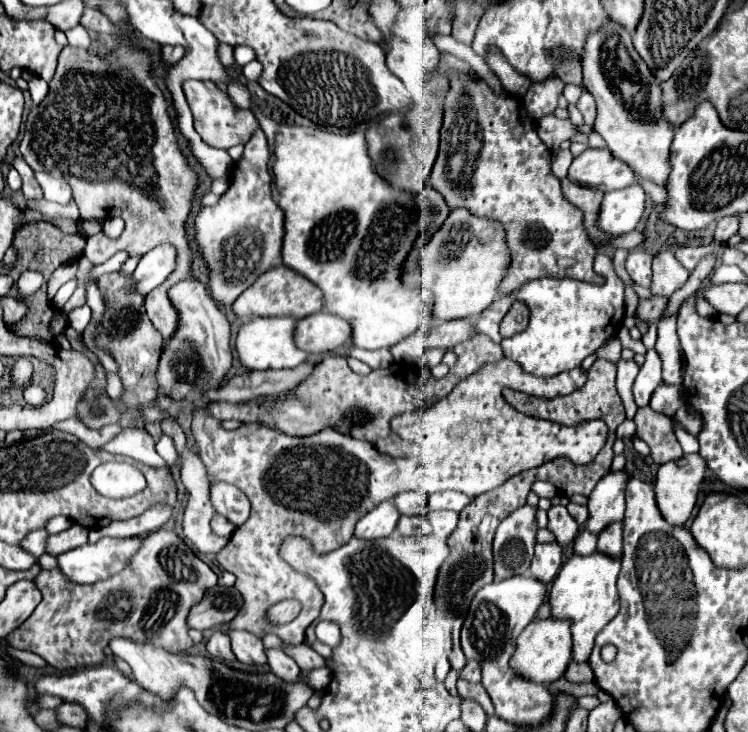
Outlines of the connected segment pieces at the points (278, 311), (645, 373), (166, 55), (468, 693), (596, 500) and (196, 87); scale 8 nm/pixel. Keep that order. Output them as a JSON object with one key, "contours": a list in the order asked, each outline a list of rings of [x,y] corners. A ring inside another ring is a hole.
{"contours":[[[[280,264],[264,272],[248,290],[244,290],[242,296],[232,304],[234,312],[242,320],[250,320],[254,316],[294,316],[294,318],[304,318],[314,312],[320,312],[324,306],[324,294],[316,284],[312,284],[308,278],[302,274],[294,272],[292,268]]],[[[648,350],[646,352],[646,362],[642,364],[640,368],[640,374],[636,376],[636,382],[634,382],[634,400],[636,404],[642,408],[642,406],[648,406],[650,398],[652,398],[652,392],[662,384],[662,364],[660,364],[660,358],[656,354],[656,350]]],[[[164,46],[162,48],[162,60],[168,62],[168,64],[174,64],[174,62],[180,62],[184,58],[184,48],[180,46]]],[[[458,680],[458,694],[462,700],[474,700],[478,702],[488,716],[494,714],[492,700],[488,700],[488,692],[484,692],[482,684],[466,684],[464,680]]],[[[610,472],[608,476],[600,478],[592,496],[588,498],[590,520],[586,528],[594,534],[602,532],[608,524],[620,520],[624,516],[624,500],[626,500],[626,486],[628,486],[628,472]]],[[[186,80],[182,84],[188,106],[194,114],[196,132],[214,148],[228,150],[238,144],[246,144],[254,132],[240,132],[238,116],[222,108],[222,92],[210,92],[210,80]]]]}

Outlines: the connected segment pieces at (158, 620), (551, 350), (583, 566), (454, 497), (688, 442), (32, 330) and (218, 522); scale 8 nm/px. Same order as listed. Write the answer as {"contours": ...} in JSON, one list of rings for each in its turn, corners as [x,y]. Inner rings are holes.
{"contours":[[[[156,530],[144,536],[142,546],[136,556],[132,556],[130,564],[116,574],[114,578],[100,580],[92,586],[76,586],[70,584],[58,568],[42,570],[36,576],[36,586],[42,592],[42,602],[36,606],[34,614],[12,634],[8,634],[6,642],[20,650],[30,650],[42,656],[56,670],[70,670],[78,666],[96,666],[104,662],[104,648],[114,636],[126,636],[134,640],[152,640],[156,646],[162,646],[170,652],[186,652],[194,642],[188,636],[186,616],[190,608],[204,596],[206,588],[218,582],[218,576],[212,572],[208,564],[194,556],[194,552],[172,532],[172,530]]],[[[606,254],[596,256],[594,272],[604,278],[604,284],[554,278],[538,278],[524,284],[516,296],[528,306],[530,322],[524,332],[502,340],[506,358],[518,362],[528,374],[556,376],[578,368],[580,362],[594,354],[606,338],[614,336],[624,318],[624,284],[614,272],[612,258]]],[[[600,552],[590,556],[572,556],[550,588],[550,604],[552,604],[552,618],[570,618],[572,620],[572,640],[574,640],[574,660],[584,662],[588,660],[596,634],[616,616],[620,598],[616,590],[616,580],[620,574],[620,558],[612,558]]],[[[438,492],[428,498],[428,510],[454,510],[460,512],[464,506],[470,504],[470,498],[462,492]]],[[[672,416],[672,426],[674,426],[676,438],[678,438],[682,450],[684,450],[686,454],[688,454],[688,452],[698,452],[698,440],[696,440],[692,434],[684,432],[684,428],[680,428],[680,424],[676,424],[676,418],[674,418],[674,416]]],[[[40,288],[34,296],[30,296],[30,302],[28,302],[28,314],[16,322],[16,324],[10,324],[8,328],[18,334],[18,336],[30,336],[30,338],[40,338],[40,340],[54,340],[52,336],[52,318],[56,316],[56,310],[54,310],[54,304],[50,300],[46,300],[46,288]]],[[[216,514],[214,518],[212,518],[212,522],[210,522],[210,526],[212,526],[212,532],[216,532],[218,536],[232,536],[232,532],[236,530],[236,526],[234,524],[230,524],[224,516],[220,516],[220,514]]]]}

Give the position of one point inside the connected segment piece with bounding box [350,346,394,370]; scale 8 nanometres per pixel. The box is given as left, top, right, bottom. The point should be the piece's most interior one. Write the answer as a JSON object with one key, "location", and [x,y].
{"location":[374,358]}

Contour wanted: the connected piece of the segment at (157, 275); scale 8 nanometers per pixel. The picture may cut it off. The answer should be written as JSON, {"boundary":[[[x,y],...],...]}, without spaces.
{"boundary":[[[170,244],[156,246],[148,254],[144,254],[132,274],[132,278],[136,280],[136,290],[146,296],[156,286],[160,286],[174,272],[176,256],[178,256],[178,250],[176,246],[170,246]]]}

